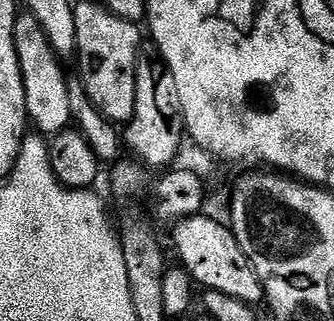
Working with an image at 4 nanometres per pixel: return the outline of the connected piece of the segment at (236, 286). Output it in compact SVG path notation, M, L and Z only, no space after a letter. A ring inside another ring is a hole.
M200 212L174 223L175 250L179 253L178 261L183 269L191 273L192 282L203 290L216 290L248 304L262 303L263 286L257 280L245 252L241 252L241 244L237 244L230 225L223 223L222 226L217 219L206 218L205 215Z

